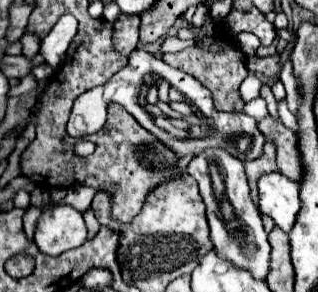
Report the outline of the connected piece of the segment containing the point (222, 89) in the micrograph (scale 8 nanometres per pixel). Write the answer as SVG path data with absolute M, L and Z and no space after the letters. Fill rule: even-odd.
M217 35L217 37L209 37L209 39L199 39L197 37L197 43L195 47L189 47L185 51L179 51L179 53L165 53L163 55L163 61L175 69L181 69L181 71L187 71L189 75L193 75L197 81L201 81L213 95L213 103L219 111L243 111L245 103L241 101L239 97L239 85L241 81L249 75L247 67L245 67L245 55L241 49L237 49L237 45L233 45L233 41L227 37L227 35ZM223 37L225 39L225 47L221 53L211 53L207 51L205 47L211 45L215 39Z

